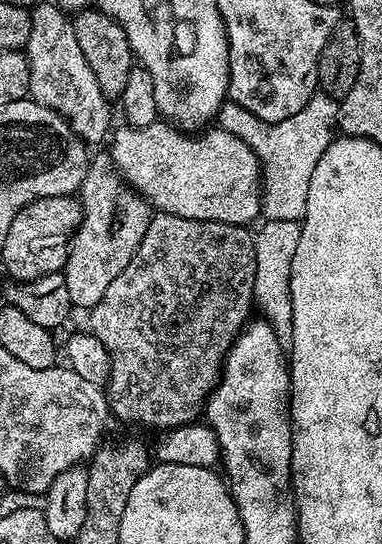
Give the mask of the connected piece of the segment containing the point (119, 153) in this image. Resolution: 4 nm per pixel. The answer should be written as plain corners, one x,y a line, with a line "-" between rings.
157,120
145,126
117,125
111,131
111,142
110,162
115,173
121,174
125,178
121,179
141,194
153,211
242,227
261,217
260,161
241,138
230,132
219,128
185,132
167,120

